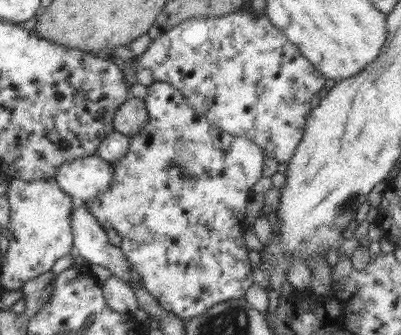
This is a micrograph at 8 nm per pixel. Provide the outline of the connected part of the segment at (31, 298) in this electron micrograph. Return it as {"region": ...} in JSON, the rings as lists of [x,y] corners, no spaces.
{"region":[[[52,270],[40,274],[38,277],[28,281],[22,286],[25,303],[24,315],[29,318],[34,317],[44,304],[52,299],[52,291],[54,291],[54,283],[56,283],[55,275]]]}

